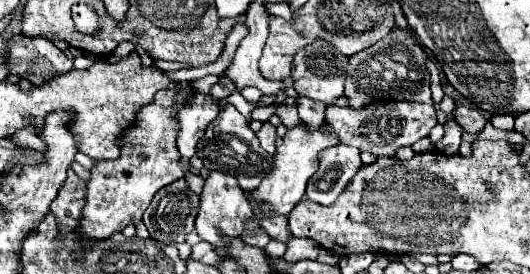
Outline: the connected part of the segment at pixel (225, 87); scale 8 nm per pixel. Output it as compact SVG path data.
M221 76L221 80L219 80L219 82L213 86L213 90L211 90L211 94L213 94L217 100L225 100L231 92L233 92L231 80L225 78L225 76Z

